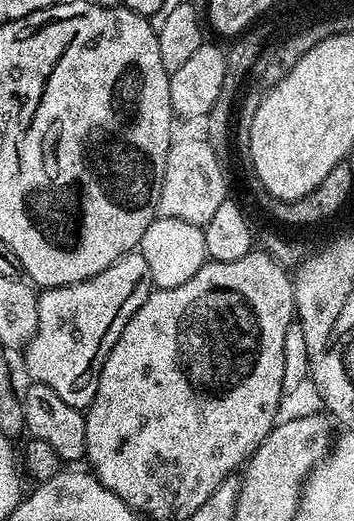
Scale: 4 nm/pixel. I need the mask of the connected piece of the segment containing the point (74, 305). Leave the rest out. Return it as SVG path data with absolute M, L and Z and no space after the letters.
M138 249L122 255L111 267L104 269L104 273L96 273L96 277L88 281L67 287L45 288L38 296L38 329L34 339L24 348L26 371L31 375L29 378L35 383L48 385L48 389L53 389L63 401L68 401L68 405L79 409L89 407L96 397L96 385L100 381L96 364L108 357L120 333L124 333L124 325L132 321L132 313L136 313L140 305L144 305L151 290L148 261L144 261L142 252Z

